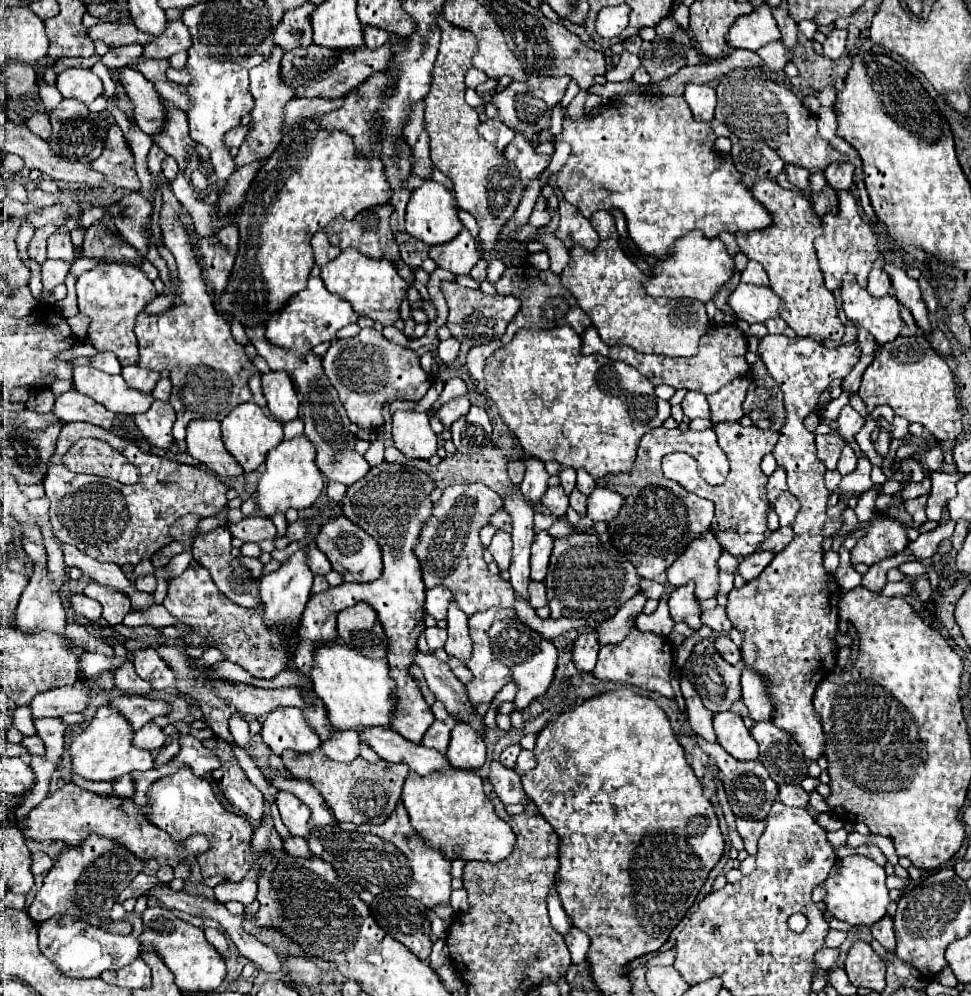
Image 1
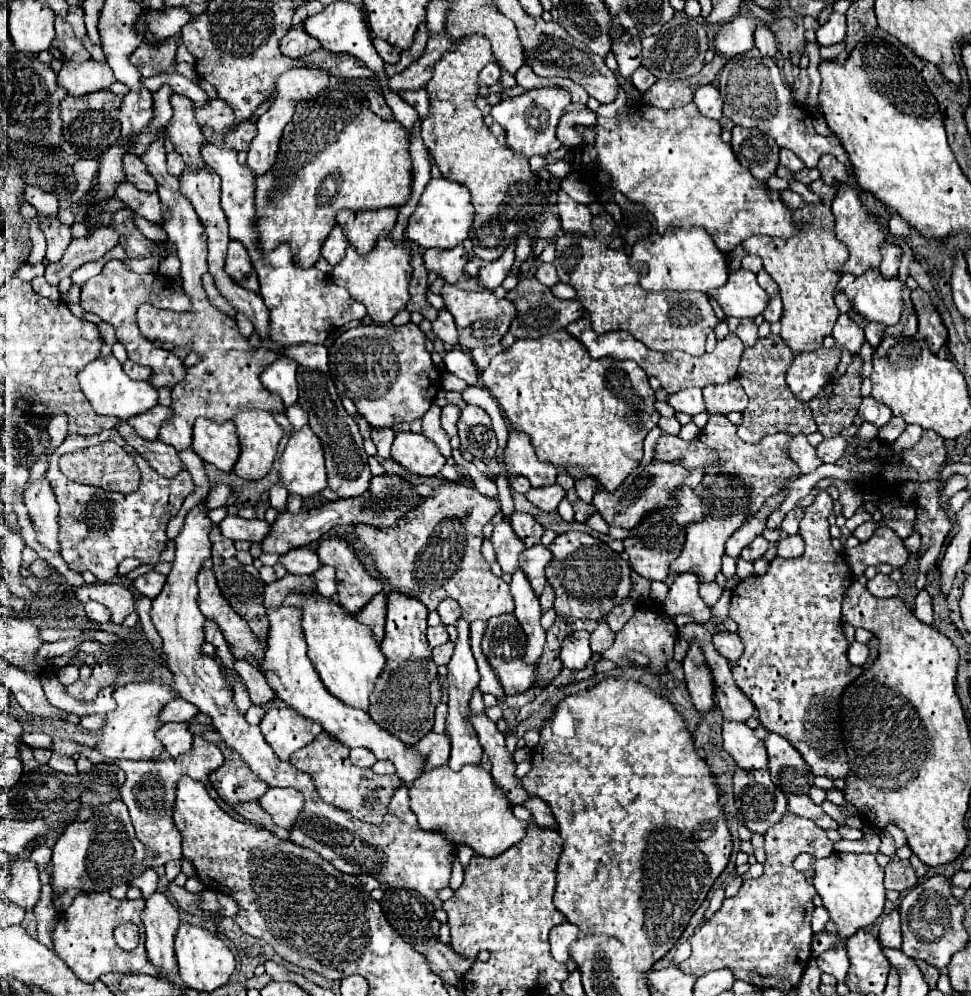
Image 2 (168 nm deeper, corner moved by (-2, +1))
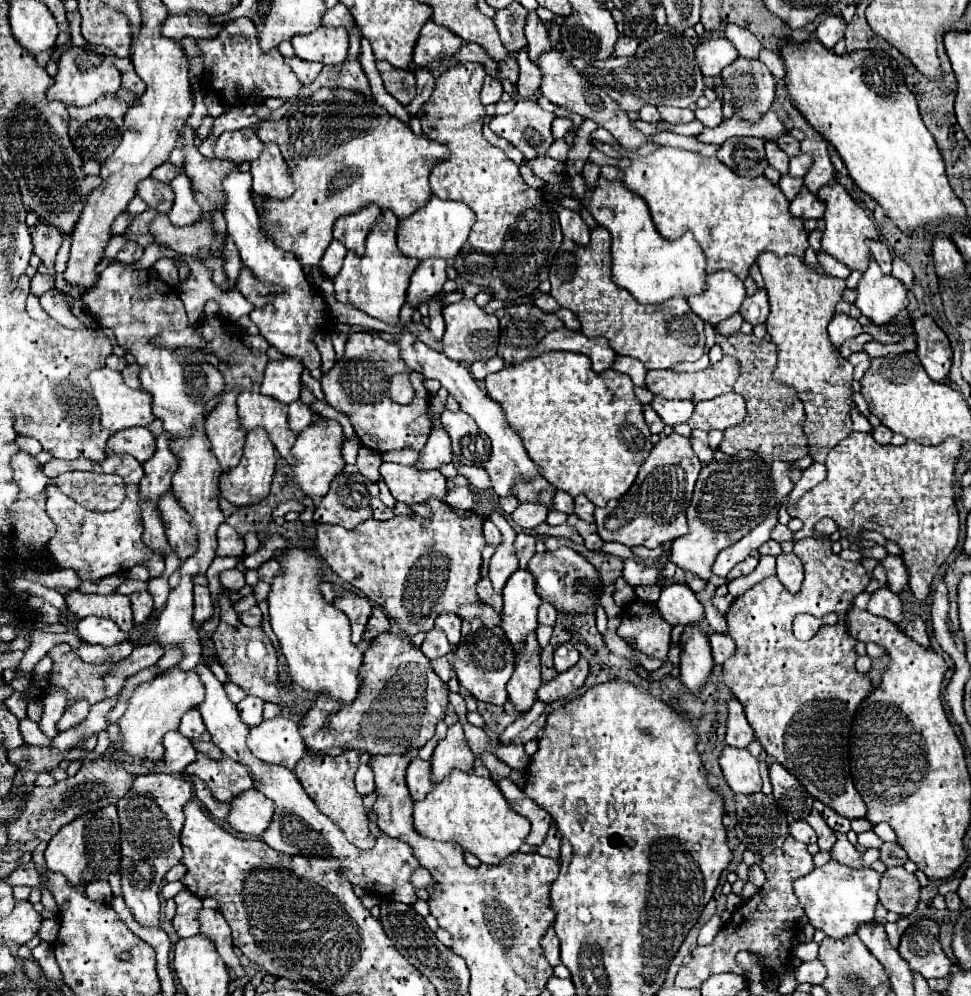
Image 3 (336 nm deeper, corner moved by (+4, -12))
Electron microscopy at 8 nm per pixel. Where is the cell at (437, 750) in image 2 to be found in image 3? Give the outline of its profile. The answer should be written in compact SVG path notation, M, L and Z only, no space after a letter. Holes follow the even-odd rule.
M413 758L413 762L407 768L405 782L407 782L407 788L409 788L409 794L411 794L413 802L423 800L429 794L429 790L433 788L429 762L423 762L421 758Z

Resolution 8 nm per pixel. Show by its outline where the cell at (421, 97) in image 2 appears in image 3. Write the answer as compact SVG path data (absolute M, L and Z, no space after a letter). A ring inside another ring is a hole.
M417 66L415 68L415 76L417 76L417 90L419 90L419 94L415 96L415 102L411 102L411 106L407 106L407 112L409 114L417 114L419 112L421 104L427 102L427 98L431 96L433 82L435 82L433 74L427 68L423 68L423 66Z

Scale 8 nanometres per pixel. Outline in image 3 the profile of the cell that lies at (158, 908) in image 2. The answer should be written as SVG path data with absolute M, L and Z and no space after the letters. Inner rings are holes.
M139 774L133 780L131 790L117 802L119 810L119 822L121 822L121 888L123 888L123 900L135 920L145 926L159 926L159 890L165 880L165 874L181 862L183 850L181 850L181 828L185 822L183 806L193 798L193 786L181 776L173 774Z

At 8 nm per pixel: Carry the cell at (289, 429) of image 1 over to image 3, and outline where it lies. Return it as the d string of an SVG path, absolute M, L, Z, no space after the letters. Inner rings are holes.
M295 400L289 404L289 426L295 432L301 432L313 422L313 412L309 406L305 406L301 400Z

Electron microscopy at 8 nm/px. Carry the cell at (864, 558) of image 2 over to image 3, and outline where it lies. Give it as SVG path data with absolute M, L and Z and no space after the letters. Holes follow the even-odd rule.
M889 554L885 560L881 560L881 564L887 570L887 584L889 584L889 588L895 594L899 594L907 586L907 568L905 568L901 556L891 556Z

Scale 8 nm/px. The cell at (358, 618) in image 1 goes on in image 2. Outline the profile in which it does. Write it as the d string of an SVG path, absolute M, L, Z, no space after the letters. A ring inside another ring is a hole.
M377 593L373 597L373 601L369 601L363 609L359 609L357 613L353 613L353 617L371 627L373 631L373 639L377 643L383 641L383 625L385 625L385 605L387 605L387 599L385 599L385 593Z

